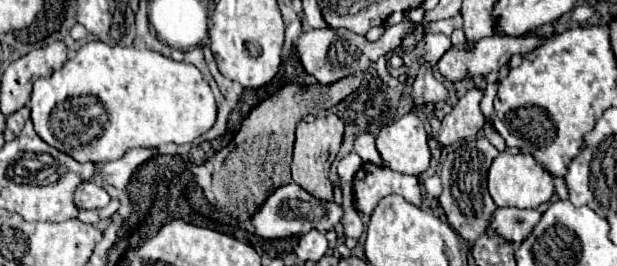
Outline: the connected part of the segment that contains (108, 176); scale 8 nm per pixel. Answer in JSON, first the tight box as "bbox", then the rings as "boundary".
{"bbox":[99,149,159,189],"boundary":[[[129,149],[121,159],[105,163],[99,173],[105,183],[113,185],[115,189],[125,189],[133,171],[141,167],[147,159],[155,157],[157,153],[159,153],[157,149]]]}

